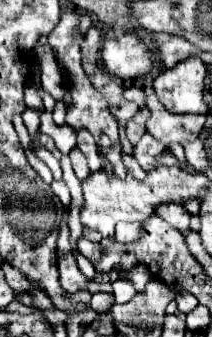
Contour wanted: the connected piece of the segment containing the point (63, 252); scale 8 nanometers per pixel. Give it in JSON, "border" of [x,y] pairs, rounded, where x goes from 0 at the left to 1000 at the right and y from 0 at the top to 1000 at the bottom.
{"border":[[[297,674],[269,709],[269,786],[278,786],[278,834],[297,864],[316,869],[363,869],[392,864],[401,846],[420,840],[392,810],[373,804],[354,763],[335,757],[335,733],[325,733],[325,685]]]}

